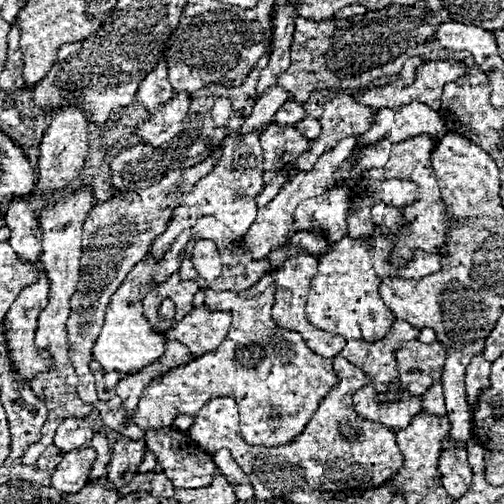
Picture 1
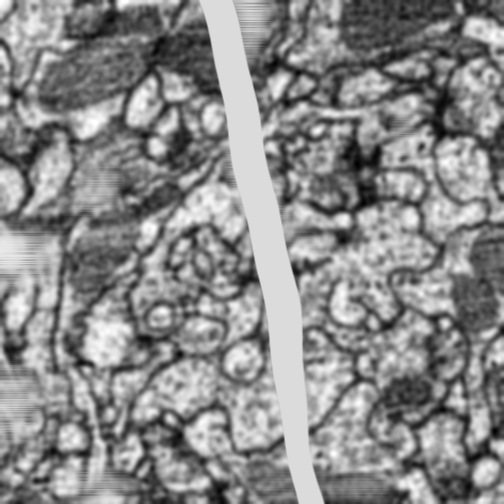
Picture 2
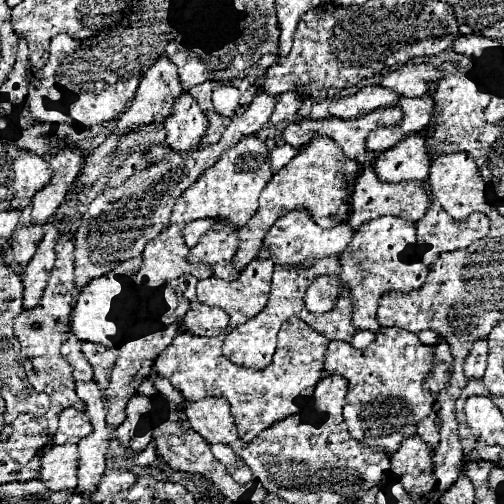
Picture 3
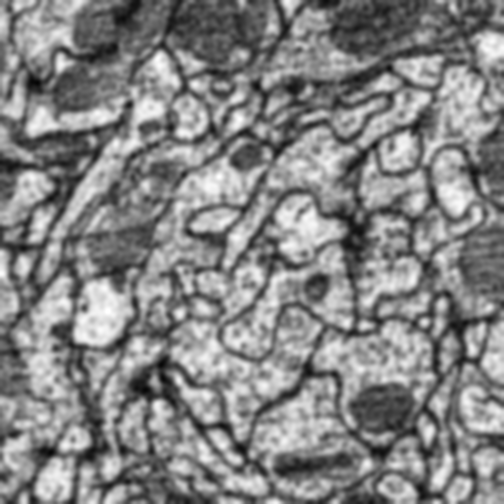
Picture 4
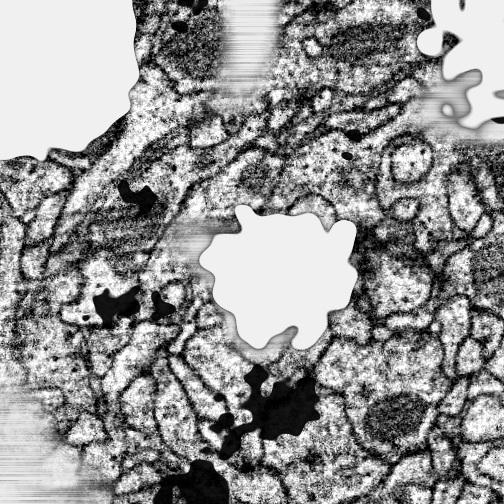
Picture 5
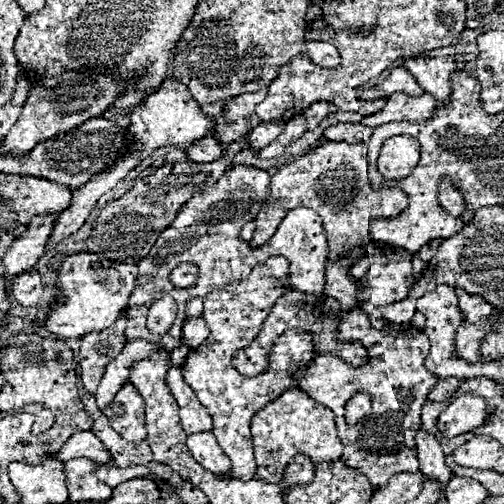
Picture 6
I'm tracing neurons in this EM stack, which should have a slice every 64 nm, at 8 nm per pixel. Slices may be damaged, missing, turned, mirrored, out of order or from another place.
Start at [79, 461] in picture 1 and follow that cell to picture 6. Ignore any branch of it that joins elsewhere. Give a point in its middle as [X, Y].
[42, 487]

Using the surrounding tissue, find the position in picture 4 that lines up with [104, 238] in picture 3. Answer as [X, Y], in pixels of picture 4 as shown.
[105, 249]

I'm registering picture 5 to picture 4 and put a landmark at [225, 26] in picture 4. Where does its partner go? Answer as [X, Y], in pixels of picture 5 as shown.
[215, 40]

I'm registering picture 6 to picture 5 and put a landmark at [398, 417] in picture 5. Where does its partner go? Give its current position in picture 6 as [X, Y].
[390, 432]

